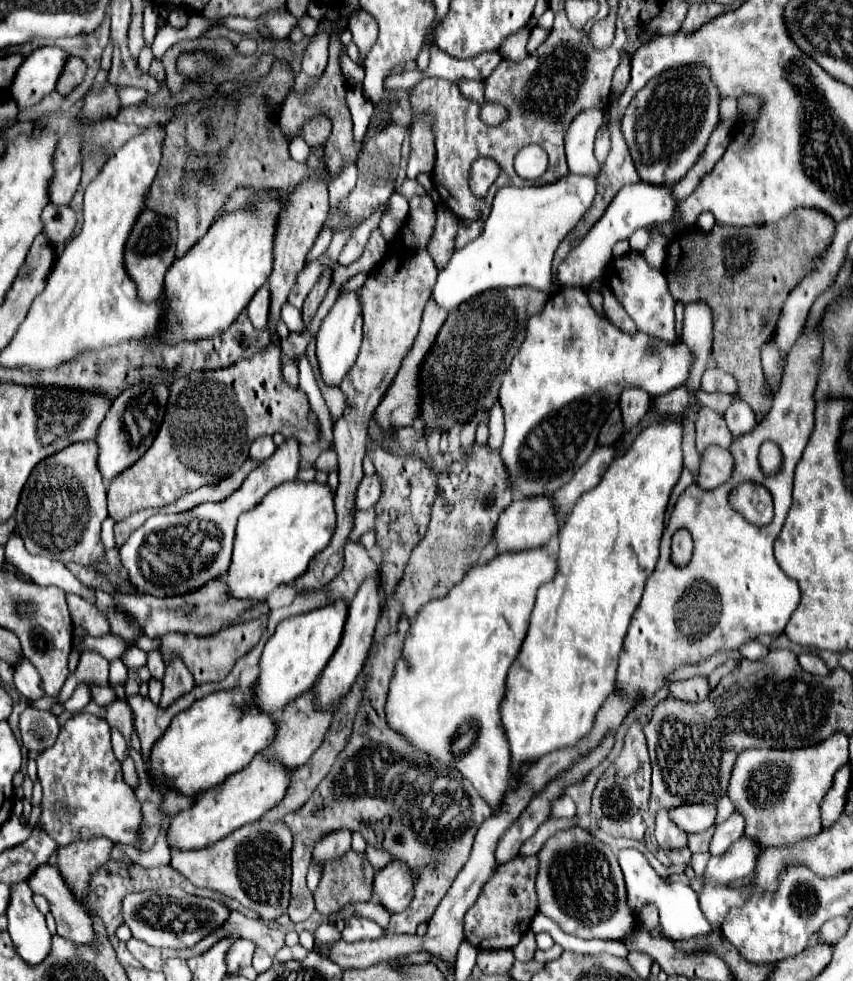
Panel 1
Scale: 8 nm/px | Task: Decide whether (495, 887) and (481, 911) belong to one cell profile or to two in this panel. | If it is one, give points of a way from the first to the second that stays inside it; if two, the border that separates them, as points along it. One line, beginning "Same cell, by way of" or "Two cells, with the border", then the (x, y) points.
Same cell, by way of (485, 912)

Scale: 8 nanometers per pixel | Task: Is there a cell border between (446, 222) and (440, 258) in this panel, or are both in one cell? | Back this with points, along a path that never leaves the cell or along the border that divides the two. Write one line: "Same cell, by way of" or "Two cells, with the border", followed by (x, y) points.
Same cell, by way of (448, 235)

